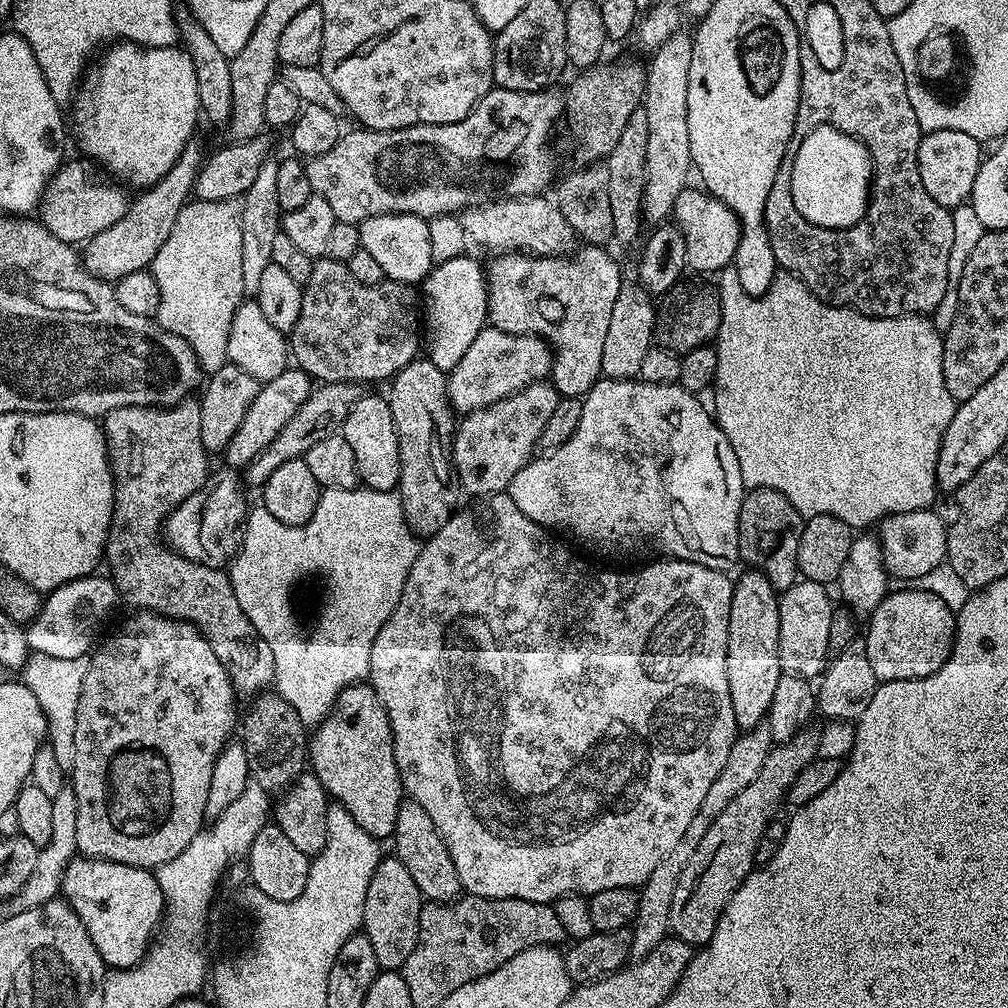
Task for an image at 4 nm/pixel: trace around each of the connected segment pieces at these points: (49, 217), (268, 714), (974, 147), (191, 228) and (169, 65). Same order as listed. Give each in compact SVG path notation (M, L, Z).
M71 160L61 164L60 169L52 176L52 181L49 182L47 190L44 191L44 197L40 199L38 205L38 219L45 228L50 230L50 234L54 234L54 238L62 238L62 242L80 246L94 239L98 234L102 234L106 226L114 226L114 222L118 222L127 214L130 196L120 189L123 187L119 183L103 184L100 180L91 180L87 170L78 161Z
M260 694L251 701L248 713L242 716L242 743L248 759L248 775L269 794L280 794L306 770L308 759L309 733L298 718L298 710L279 694Z
M934 130L921 135L918 174L922 174L922 186L926 186L926 194L930 194L938 206L953 210L971 201L982 163L980 148L981 141L970 138L970 134L962 134L962 130Z
M193 199L184 205L178 214L178 222L174 222L174 230L170 230L170 238L166 238L166 242L162 242L162 250L158 250L158 254L154 254L150 265L152 276L158 282L158 286L170 286L170 304L172 306L180 306L186 308L186 316L188 312L194 314L216 314L220 316L220 322L234 321L234 314L238 310L240 304L245 299L242 286L242 226L240 219L242 218L242 203L239 199L235 200L219 200L218 202L206 202L205 200Z
M113 43L103 53L105 56L100 61L97 59L85 71L83 87L74 96L75 103L80 103L81 150L102 167L112 168L117 181L124 182L128 176L136 190L151 188L176 165L182 150L193 139L196 119L199 121L202 116L198 102L198 78L194 78L194 62L190 62L188 53L180 46L156 47Z

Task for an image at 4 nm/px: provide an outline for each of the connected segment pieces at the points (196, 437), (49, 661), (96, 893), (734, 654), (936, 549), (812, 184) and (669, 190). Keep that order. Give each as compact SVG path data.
M199 399L181 400L171 408L122 406L103 416L102 427L116 487L108 545L104 547L116 593L125 605L133 604L133 609L195 624L226 666L237 693L247 698L263 693L276 678L274 653L238 606L231 575L187 560L163 543L156 544L169 514L183 500L197 495L208 476L210 456L202 446Z
M32 652L20 672L24 683L43 706L48 722L48 742L64 772L71 773L74 768L75 745L74 733L77 725L78 701L81 697L82 684L89 669L89 657L68 659L55 658L41 652Z
M73 858L64 871L63 899L82 918L86 932L94 942L98 954L109 969L133 968L148 953L158 929L164 919L164 895L156 880L155 871L138 866L126 866L122 862L93 860L91 858Z
M744 570L739 577L735 577L732 585L732 601L730 602L730 630L728 631L728 653L726 654L726 678L730 682L730 702L734 702L734 718L736 719L736 727L740 730L747 730L750 728L759 728L765 723L770 706L774 702L774 690L778 687L778 682L782 675L780 666L780 647L778 646L778 618L780 617L780 596L778 589L768 581L766 577L755 570Z
M936 510L923 512L896 512L879 521L878 539L880 551L889 577L907 582L910 578L922 578L945 563L948 555L948 529L946 520Z
M830 124L816 127L797 146L791 190L798 212L824 229L856 225L867 212L870 201L864 190L871 189L874 181L875 167L869 149L860 140Z
M681 30L679 32L675 32L674 34L670 34L670 38L666 38L666 42L662 42L662 46L658 46L654 51L651 53L652 61L647 61L646 64L646 86L644 87L644 103L642 105L642 110L646 114L646 122L650 126L650 138L646 138L646 166L644 167L644 214L643 219L645 221L652 220L651 222L664 222L669 219L670 213L672 211L672 207L674 206L674 202L678 198L678 194L682 189L686 187L689 183L688 180L688 172L690 176L690 169L692 168L692 155L690 154L690 130L688 129L688 107L686 106L686 90L690 90L690 58L692 57L692 37L693 33L688 30Z

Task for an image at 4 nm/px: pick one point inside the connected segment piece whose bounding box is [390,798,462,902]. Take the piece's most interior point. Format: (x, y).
(419, 847)

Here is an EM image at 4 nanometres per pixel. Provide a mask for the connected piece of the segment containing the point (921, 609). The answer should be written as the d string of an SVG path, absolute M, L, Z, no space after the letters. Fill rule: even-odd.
M901 587L901 592L889 591L888 597L870 614L872 625L866 635L866 654L870 658L870 666L874 669L877 681L886 680L921 680L934 674L945 664L952 653L952 646L956 643L956 616L938 598L929 592Z

